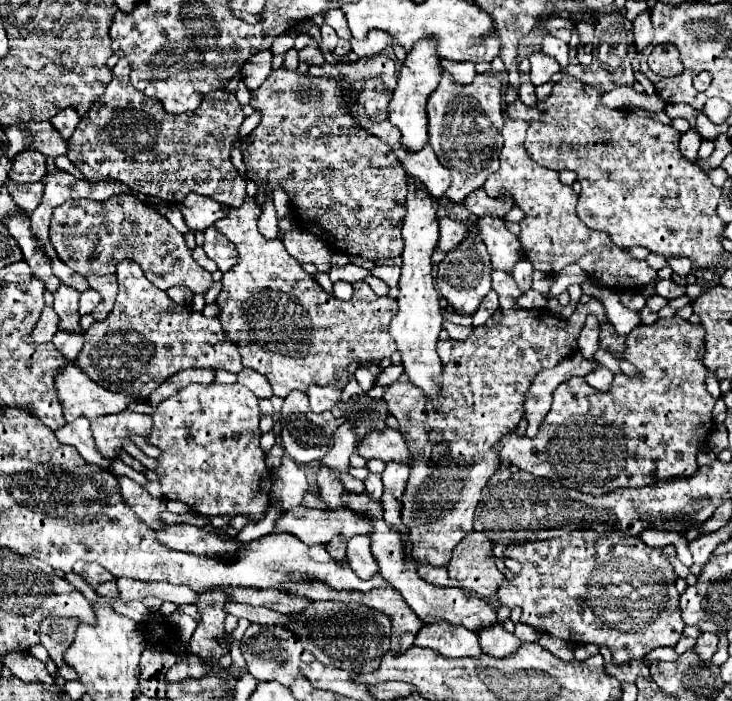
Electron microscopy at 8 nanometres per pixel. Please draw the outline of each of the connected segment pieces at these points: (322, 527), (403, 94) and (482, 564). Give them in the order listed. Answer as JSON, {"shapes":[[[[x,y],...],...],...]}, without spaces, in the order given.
{"shapes":[[[[303,505],[283,511],[275,521],[271,533],[289,533],[297,535],[307,545],[327,543],[335,535],[343,535],[345,539],[353,535],[369,535],[373,523],[363,519],[361,515],[349,509],[337,511],[321,511],[321,509],[307,509]]],[[[421,39],[407,53],[407,61],[401,65],[401,71],[397,77],[397,87],[395,87],[393,99],[391,99],[389,121],[393,123],[393,127],[397,127],[401,131],[401,145],[405,147],[405,151],[421,151],[421,147],[425,147],[429,143],[425,103],[427,103],[427,97],[435,91],[437,83],[441,81],[441,73],[439,73],[441,65],[435,55],[435,49],[437,47],[435,47],[433,39]]],[[[471,531],[455,547],[453,557],[447,565],[449,577],[461,581],[463,589],[477,597],[491,597],[497,593],[499,583],[505,575],[499,571],[493,559],[493,543],[485,533]]]]}

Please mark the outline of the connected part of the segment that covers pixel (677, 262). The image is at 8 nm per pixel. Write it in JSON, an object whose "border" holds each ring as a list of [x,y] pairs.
{"border":[[[677,257],[677,259],[667,259],[667,263],[669,263],[669,267],[671,267],[677,275],[681,275],[681,277],[687,277],[687,275],[693,271],[693,263],[689,263],[689,259]]]}

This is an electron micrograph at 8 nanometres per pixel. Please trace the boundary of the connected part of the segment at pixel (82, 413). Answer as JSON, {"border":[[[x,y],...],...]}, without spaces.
{"border":[[[77,365],[63,367],[57,375],[55,385],[67,423],[75,421],[77,417],[97,419],[103,415],[121,413],[131,403],[147,401],[147,399],[133,399],[133,395],[113,393],[99,387]]]}

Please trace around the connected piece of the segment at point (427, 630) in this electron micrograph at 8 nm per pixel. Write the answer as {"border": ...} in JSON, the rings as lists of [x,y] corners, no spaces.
{"border":[[[445,621],[423,625],[417,633],[415,645],[435,649],[449,658],[479,657],[483,653],[479,647],[479,637],[473,635],[473,631],[465,631],[465,627],[449,627]]]}

